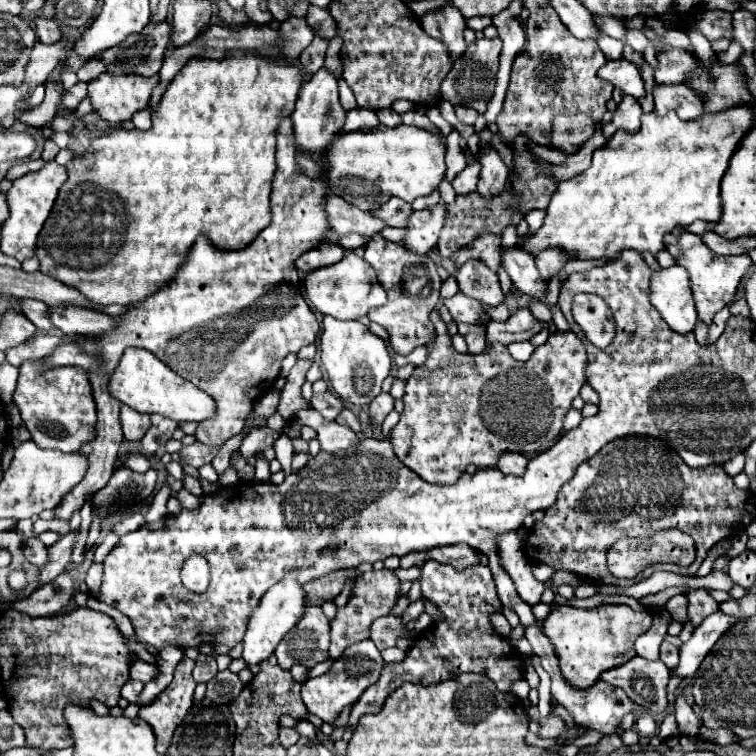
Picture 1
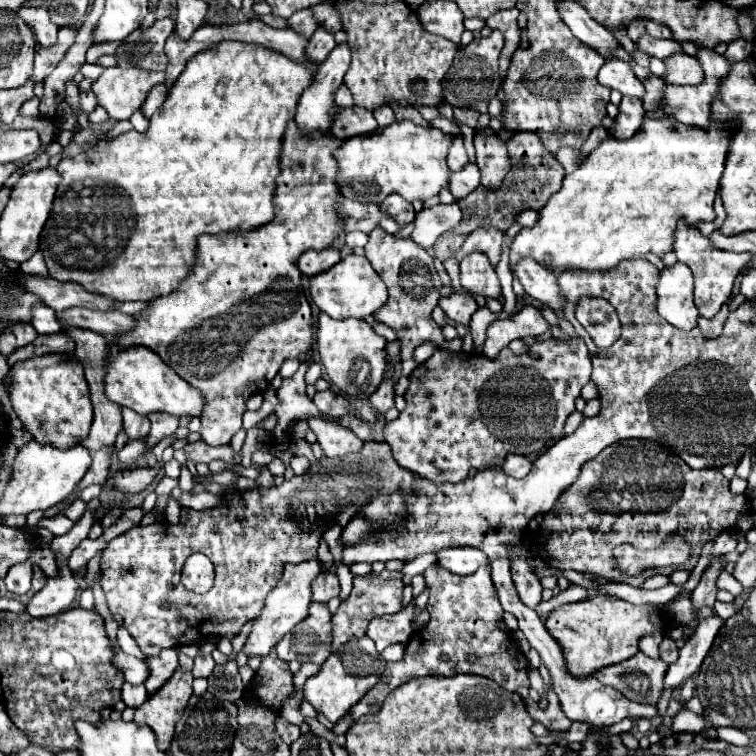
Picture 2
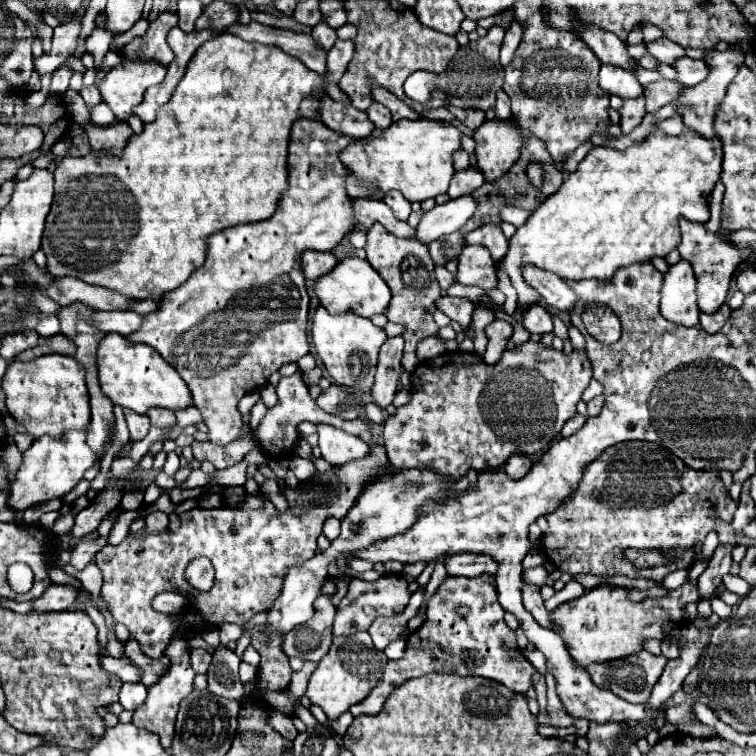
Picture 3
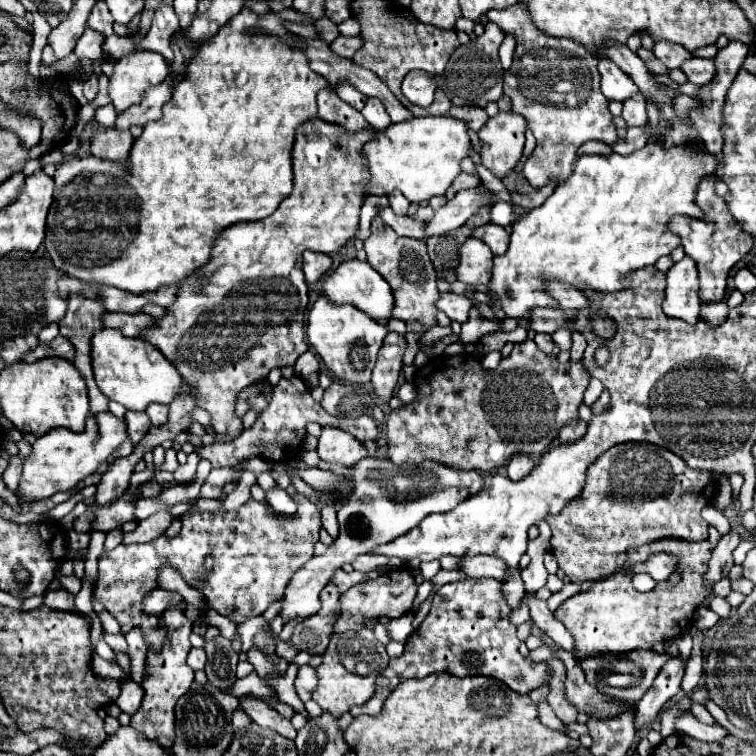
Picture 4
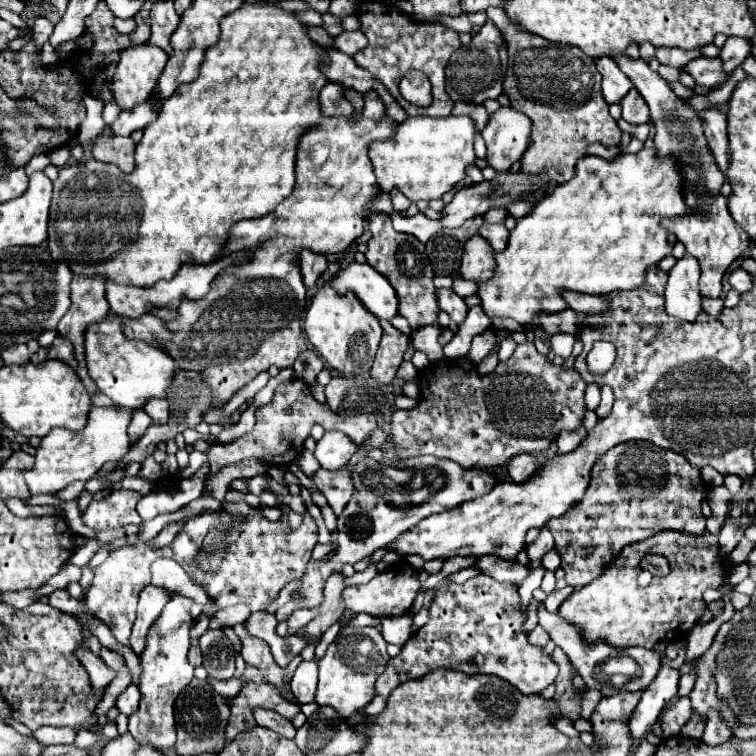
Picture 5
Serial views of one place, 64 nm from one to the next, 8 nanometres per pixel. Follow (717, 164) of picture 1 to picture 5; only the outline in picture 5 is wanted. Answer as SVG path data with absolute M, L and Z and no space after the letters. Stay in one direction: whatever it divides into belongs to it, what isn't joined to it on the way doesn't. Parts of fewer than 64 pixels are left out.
M650 148L638 154L620 154L612 162L598 156L584 156L576 164L576 176L572 180L556 186L550 196L532 208L532 214L518 218L506 250L496 254L498 270L490 280L478 284L478 296L486 316L490 320L512 318L526 326L540 314L566 310L566 300L560 296L562 290L610 294L640 288L640 284L644 284L644 272L668 256L676 242L676 236L660 230L660 218L692 212L692 208L684 204L680 188L682 178L676 160L672 160L672 156L656 158L656 152Z

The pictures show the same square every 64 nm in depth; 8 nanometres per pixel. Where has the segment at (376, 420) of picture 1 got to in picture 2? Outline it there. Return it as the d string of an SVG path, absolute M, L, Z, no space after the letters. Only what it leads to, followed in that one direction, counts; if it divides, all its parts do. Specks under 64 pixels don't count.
M384 378L380 382L380 388L370 396L370 402L376 408L376 412L384 414L394 406L394 384L394 378Z

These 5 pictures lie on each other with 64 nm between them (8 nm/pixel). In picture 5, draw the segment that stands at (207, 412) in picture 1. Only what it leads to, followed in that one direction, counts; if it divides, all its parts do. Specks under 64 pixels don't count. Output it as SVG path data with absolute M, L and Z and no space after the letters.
M110 312L102 322L90 324L84 332L84 354L90 378L96 382L98 390L106 394L114 404L126 408L142 408L142 404L152 396L166 396L166 386L176 370L174 360L152 344L138 340L128 340L120 328L120 314Z

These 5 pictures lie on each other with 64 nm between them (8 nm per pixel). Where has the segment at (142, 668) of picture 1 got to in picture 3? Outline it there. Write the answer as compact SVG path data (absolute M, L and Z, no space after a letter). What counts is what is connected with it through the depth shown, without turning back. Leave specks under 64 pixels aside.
M102 656L100 658L100 666L110 672L110 674L116 674L122 682L138 682L140 678L140 672L138 668L134 668L126 658L124 660L116 660L112 656Z

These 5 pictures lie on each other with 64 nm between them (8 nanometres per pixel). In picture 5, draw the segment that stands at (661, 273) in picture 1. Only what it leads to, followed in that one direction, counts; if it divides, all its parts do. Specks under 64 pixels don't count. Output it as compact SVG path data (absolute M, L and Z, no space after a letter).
M684 254L670 270L666 284L666 312L680 320L696 320L700 308L700 264L696 258Z

